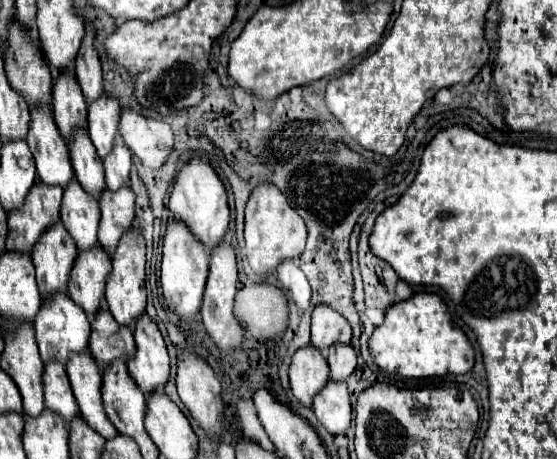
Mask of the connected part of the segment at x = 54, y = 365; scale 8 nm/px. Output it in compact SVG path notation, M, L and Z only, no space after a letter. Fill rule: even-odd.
M48 362L48 366L44 366L42 384L46 406L70 422L78 414L78 404L66 376L66 366L60 366L60 362Z

